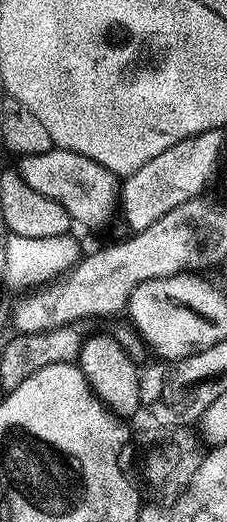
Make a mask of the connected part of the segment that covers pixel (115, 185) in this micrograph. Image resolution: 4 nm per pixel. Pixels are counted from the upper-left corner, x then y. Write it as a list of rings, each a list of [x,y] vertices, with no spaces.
[[[54,148],[43,155],[27,155],[16,162],[16,172],[31,191],[55,199],[63,211],[72,217],[78,226],[101,225],[112,213],[119,209],[119,178],[116,173],[107,171],[99,163],[79,155],[75,151]]]

